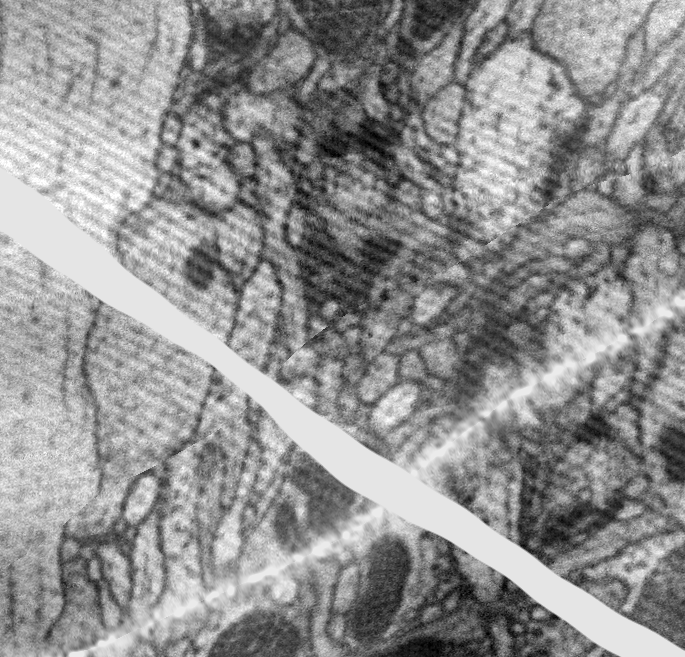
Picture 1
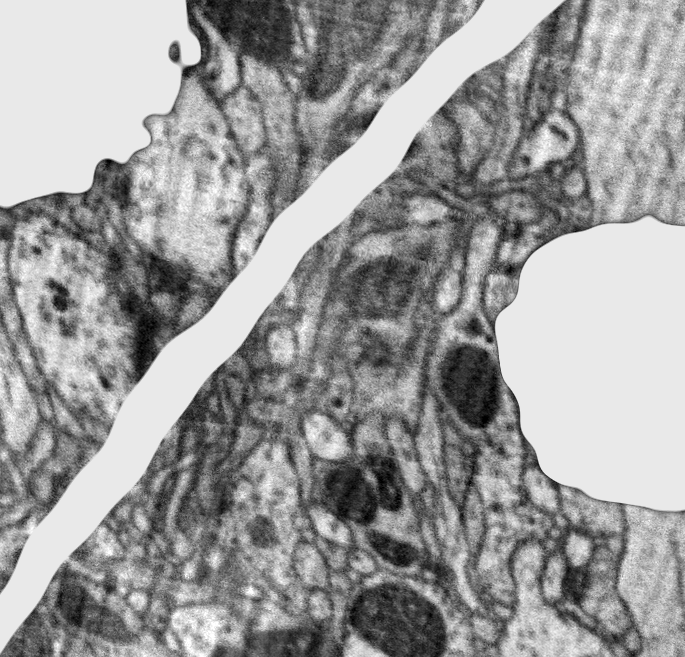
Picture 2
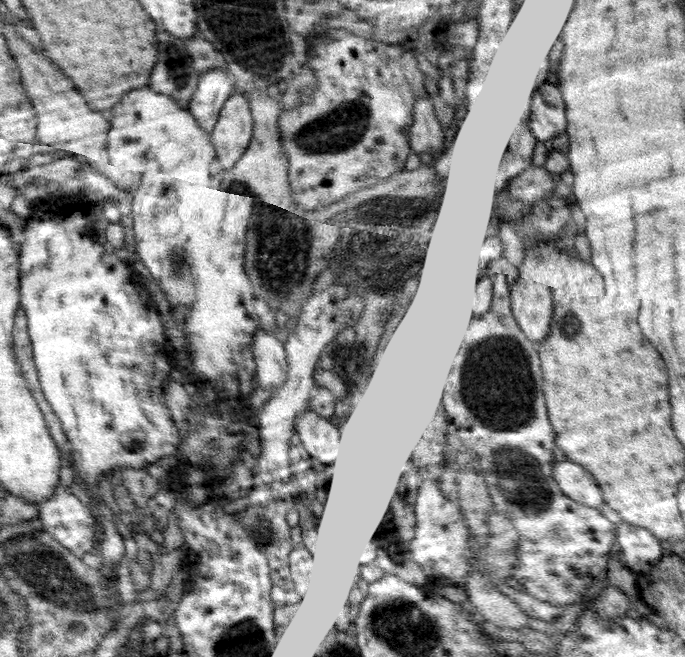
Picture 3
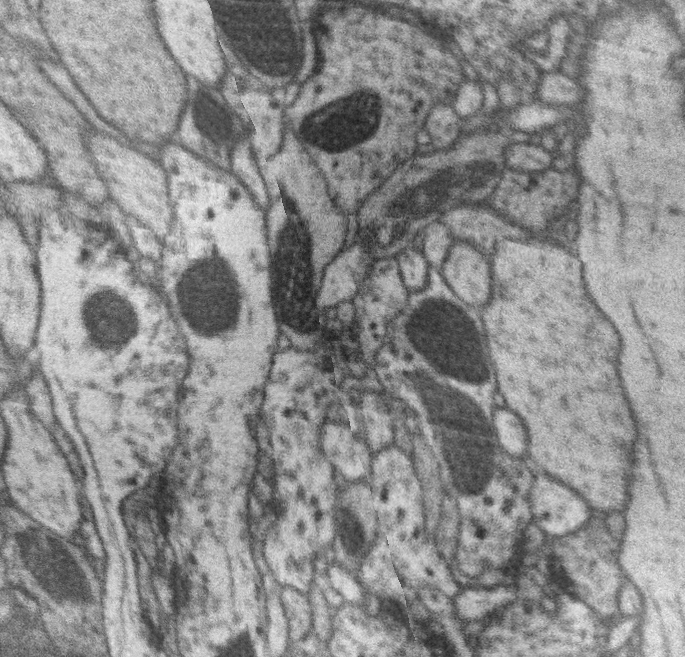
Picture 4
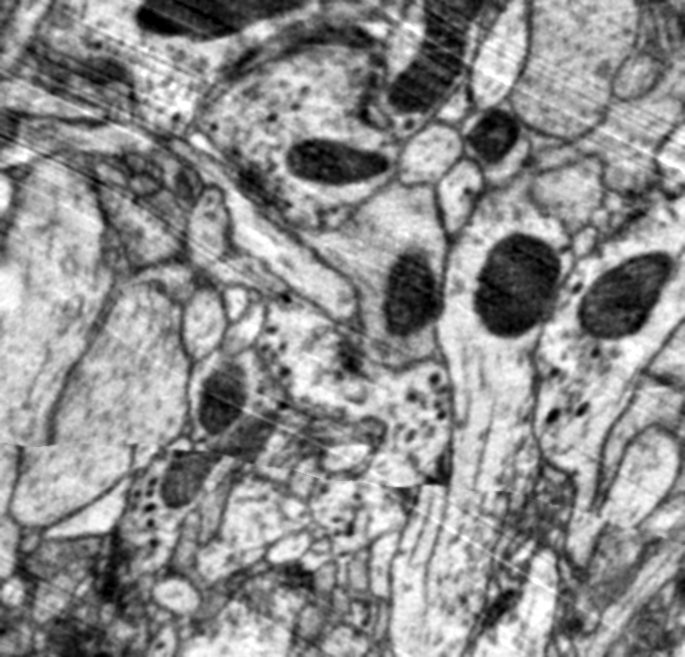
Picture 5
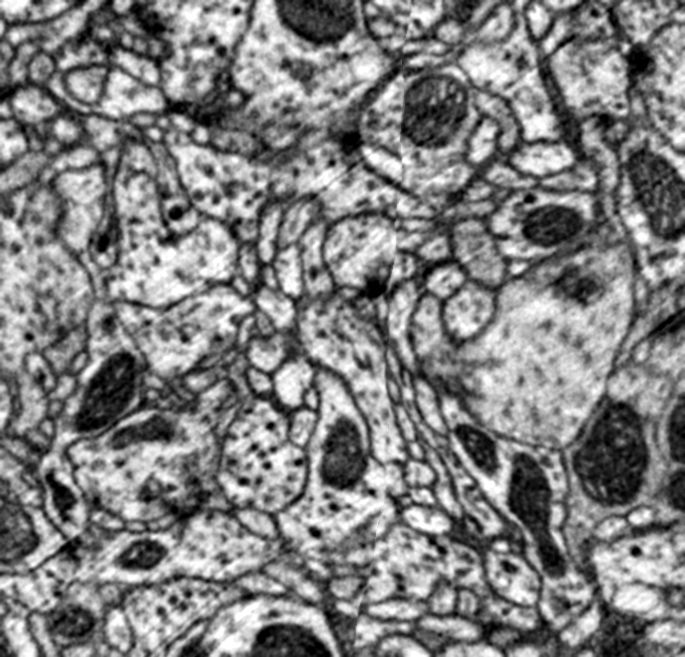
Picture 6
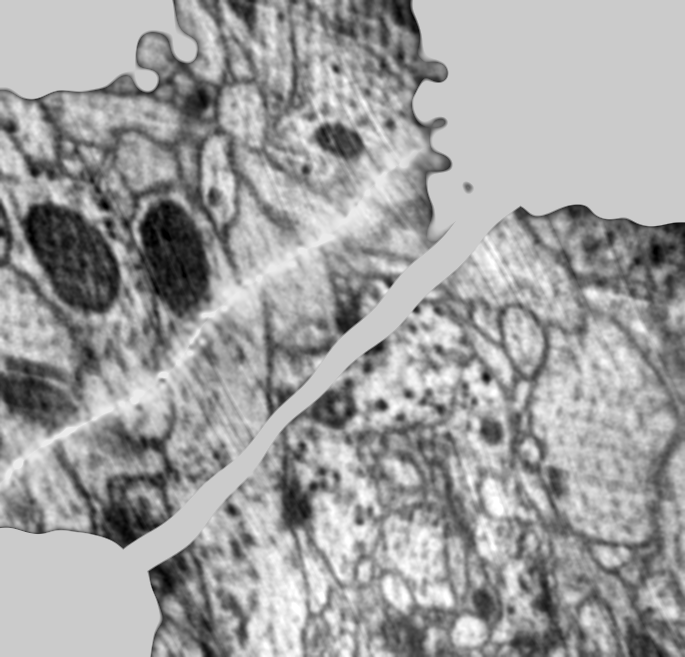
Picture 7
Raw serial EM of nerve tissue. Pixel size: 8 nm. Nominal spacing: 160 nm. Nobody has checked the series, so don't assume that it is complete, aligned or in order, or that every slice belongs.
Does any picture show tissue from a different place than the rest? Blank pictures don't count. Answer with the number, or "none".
6

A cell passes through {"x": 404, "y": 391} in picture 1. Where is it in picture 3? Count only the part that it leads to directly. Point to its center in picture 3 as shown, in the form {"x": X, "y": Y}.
{"x": 321, "y": 439}

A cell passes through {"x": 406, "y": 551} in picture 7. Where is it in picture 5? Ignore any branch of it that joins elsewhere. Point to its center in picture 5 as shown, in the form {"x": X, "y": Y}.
{"x": 259, "y": 512}

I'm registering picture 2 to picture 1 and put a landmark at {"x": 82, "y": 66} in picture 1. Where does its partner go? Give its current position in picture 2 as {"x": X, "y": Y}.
{"x": 668, "y": 126}

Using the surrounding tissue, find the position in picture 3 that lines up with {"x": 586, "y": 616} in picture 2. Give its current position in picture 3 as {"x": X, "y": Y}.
{"x": 658, "y": 618}

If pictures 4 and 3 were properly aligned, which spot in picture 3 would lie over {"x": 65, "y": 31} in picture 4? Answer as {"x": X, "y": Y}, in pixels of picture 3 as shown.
{"x": 48, "y": 9}

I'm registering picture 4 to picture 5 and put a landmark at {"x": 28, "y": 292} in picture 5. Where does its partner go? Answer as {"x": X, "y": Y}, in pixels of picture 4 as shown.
{"x": 680, "y": 268}

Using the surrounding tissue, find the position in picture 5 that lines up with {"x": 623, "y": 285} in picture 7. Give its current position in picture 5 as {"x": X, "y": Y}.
{"x": 115, "y": 275}

